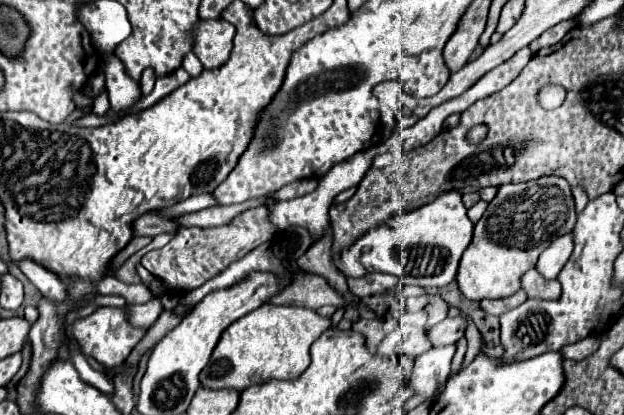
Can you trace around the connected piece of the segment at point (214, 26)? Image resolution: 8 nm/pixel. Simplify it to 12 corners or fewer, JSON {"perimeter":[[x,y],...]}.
{"perimeter":[[225,20],[193,26],[193,54],[203,68],[227,62],[235,28]]}

